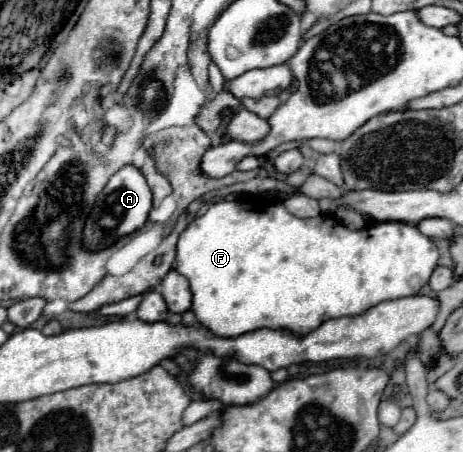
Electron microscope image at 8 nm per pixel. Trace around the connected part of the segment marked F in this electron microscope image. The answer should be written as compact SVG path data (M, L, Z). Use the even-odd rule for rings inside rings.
M222 200L194 218L180 234L176 262L176 270L190 282L196 320L218 336L238 336L238 332L250 332L250 328L262 328L262 324L310 332L330 316L356 316L384 300L416 296L438 264L438 248L414 224L378 222L362 230L350 230L334 216L298 218L286 212L282 204L248 210L246 204Z

